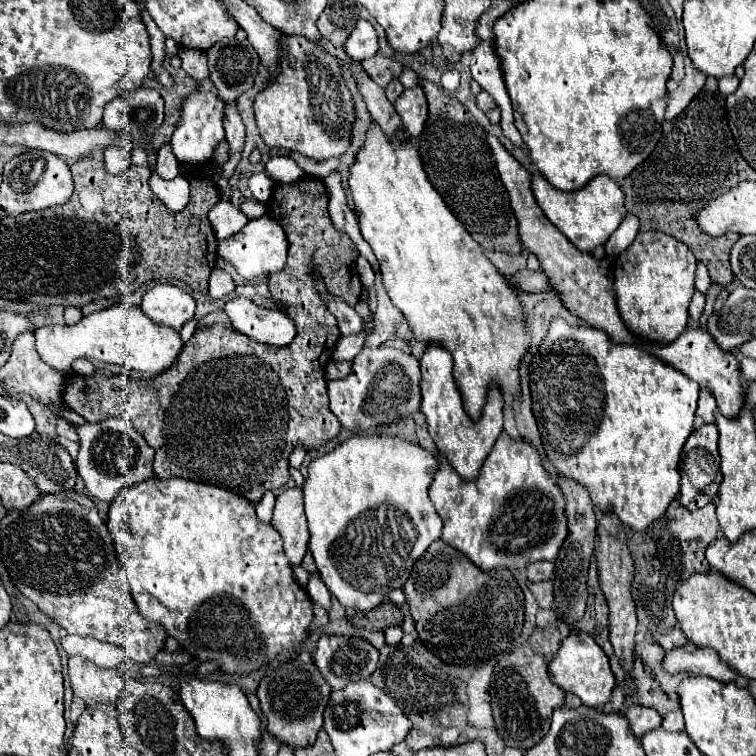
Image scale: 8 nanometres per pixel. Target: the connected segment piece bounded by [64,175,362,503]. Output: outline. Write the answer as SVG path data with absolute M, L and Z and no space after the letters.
M304 175L296 183L274 185L274 193L266 203L266 213L282 225L288 239L288 261L284 269L270 273L268 287L271 297L284 306L281 311L295 323L296 337L290 345L260 345L230 327L212 325L204 331L196 331L188 347L182 349L176 365L154 379L132 379L128 375L106 377L102 373L94 373L92 377L70 375L64 389L66 407L80 413L88 423L98 423L114 415L128 419L148 445L156 449L154 471L158 479L184 477L218 485L252 503L258 503L266 491L274 491L288 481L288 457L298 443L306 451L320 449L342 429L340 421L328 409L324 379L324 365L332 359L340 331L324 297L316 293L316 281L324 281L328 293L344 299L350 307L354 307L362 295L362 283L356 271L356 245L346 233L334 229L328 215L328 191L322 179Z

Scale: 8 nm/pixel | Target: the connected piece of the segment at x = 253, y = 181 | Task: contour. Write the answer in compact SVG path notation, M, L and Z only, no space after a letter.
M256 173L256 175L248 177L248 189L256 201L266 203L272 193L272 181L264 173Z

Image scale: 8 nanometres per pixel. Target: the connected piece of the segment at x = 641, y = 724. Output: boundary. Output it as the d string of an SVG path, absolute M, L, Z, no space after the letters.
M632 705L626 711L626 719L630 721L630 731L634 733L636 739L640 739L644 733L658 729L662 725L662 717L648 707L640 707L640 705Z

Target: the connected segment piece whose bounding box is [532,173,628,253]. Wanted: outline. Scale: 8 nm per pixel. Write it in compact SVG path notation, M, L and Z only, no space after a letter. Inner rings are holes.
M534 173L532 191L534 191L534 197L536 197L540 209L552 221L552 225L556 225L556 229L560 233L564 233L566 239L576 249L586 251L586 253L592 253L596 247L604 245L608 241L608 237L616 231L616 227L624 221L624 215L628 213L624 207L624 193L620 191L618 183L606 175L594 177L580 191L562 193L558 189L550 187L540 173Z

